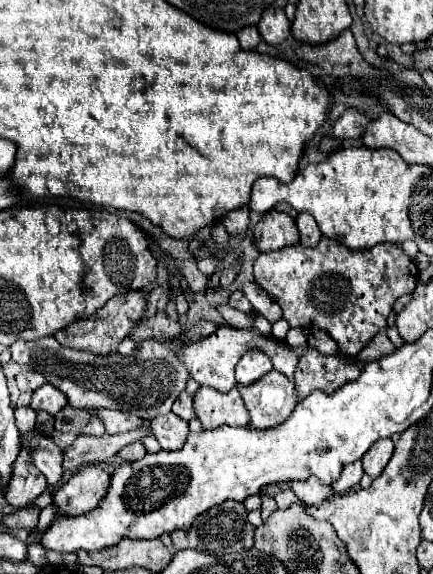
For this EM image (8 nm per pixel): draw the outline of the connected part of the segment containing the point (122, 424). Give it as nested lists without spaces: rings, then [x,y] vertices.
[[[100,409],[100,411],[88,411],[90,415],[102,419],[106,433],[114,435],[114,433],[126,433],[126,431],[134,431],[136,427],[144,425],[144,419],[130,415],[130,413],[122,413],[122,411],[112,411],[112,409]]]

